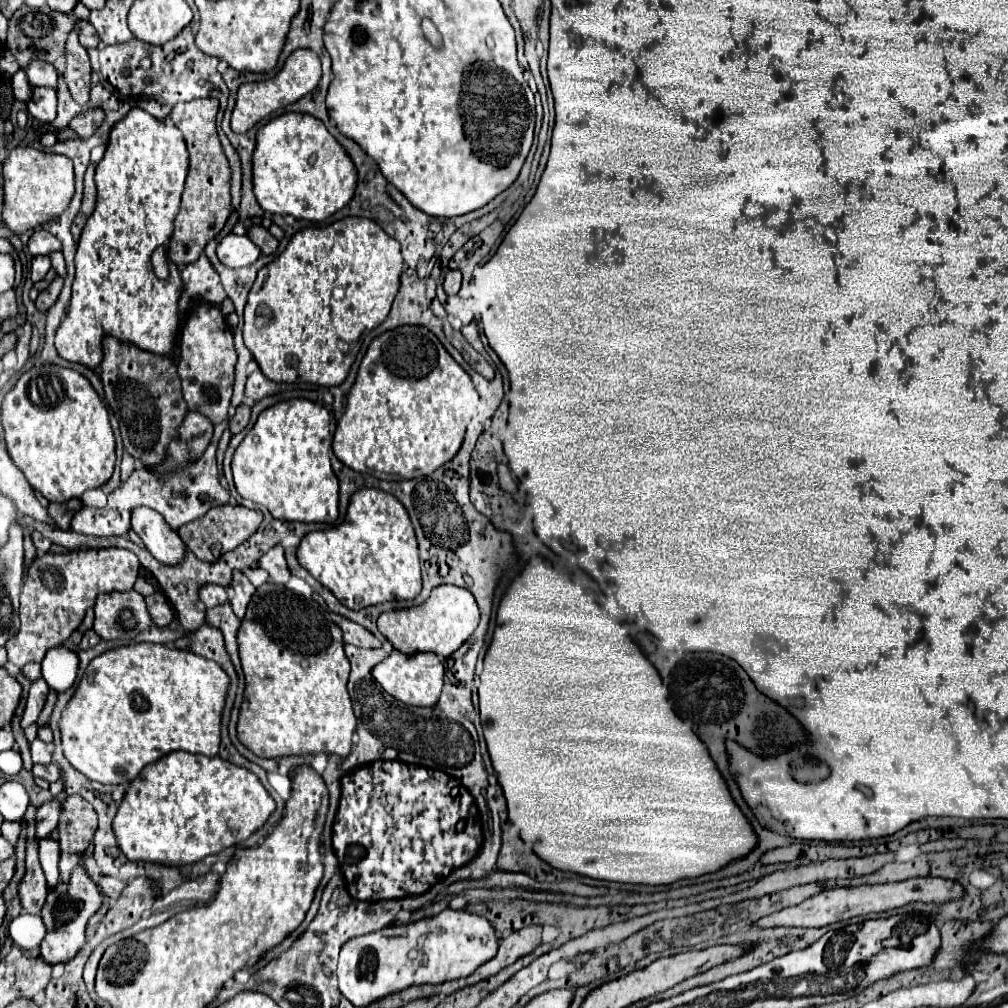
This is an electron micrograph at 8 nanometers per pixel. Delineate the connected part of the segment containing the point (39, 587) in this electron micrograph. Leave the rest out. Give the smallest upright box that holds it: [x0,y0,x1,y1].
[8,548,138,668]

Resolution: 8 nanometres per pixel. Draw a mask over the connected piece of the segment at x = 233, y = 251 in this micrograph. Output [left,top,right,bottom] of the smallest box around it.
[216,234,260,268]

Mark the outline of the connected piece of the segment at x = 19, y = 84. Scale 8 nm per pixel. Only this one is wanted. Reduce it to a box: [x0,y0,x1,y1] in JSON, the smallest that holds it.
[10,70,32,102]

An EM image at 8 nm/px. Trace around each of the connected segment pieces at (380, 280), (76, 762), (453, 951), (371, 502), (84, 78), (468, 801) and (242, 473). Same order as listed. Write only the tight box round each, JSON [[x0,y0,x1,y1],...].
[[244,216,400,386],[62,642,228,784],[338,908,498,1006],[298,488,422,610],[64,28,90,104],[332,760,482,902],[232,398,338,524]]

